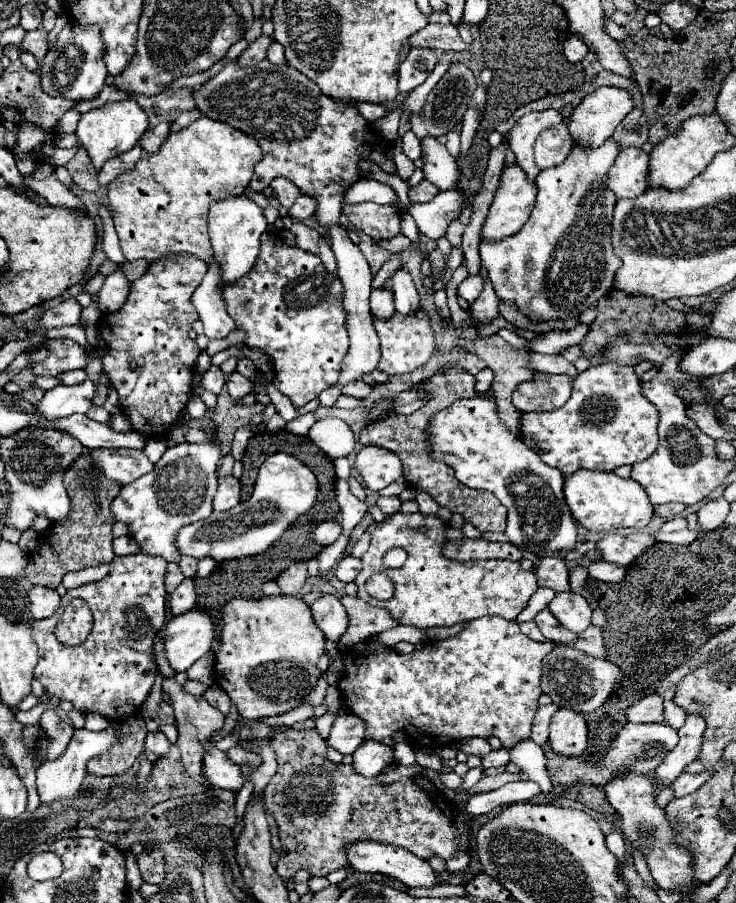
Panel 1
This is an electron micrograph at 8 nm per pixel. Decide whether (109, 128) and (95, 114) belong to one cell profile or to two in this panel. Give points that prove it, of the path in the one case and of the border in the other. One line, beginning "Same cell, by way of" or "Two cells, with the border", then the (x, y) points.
Same cell, by way of (104, 119)

